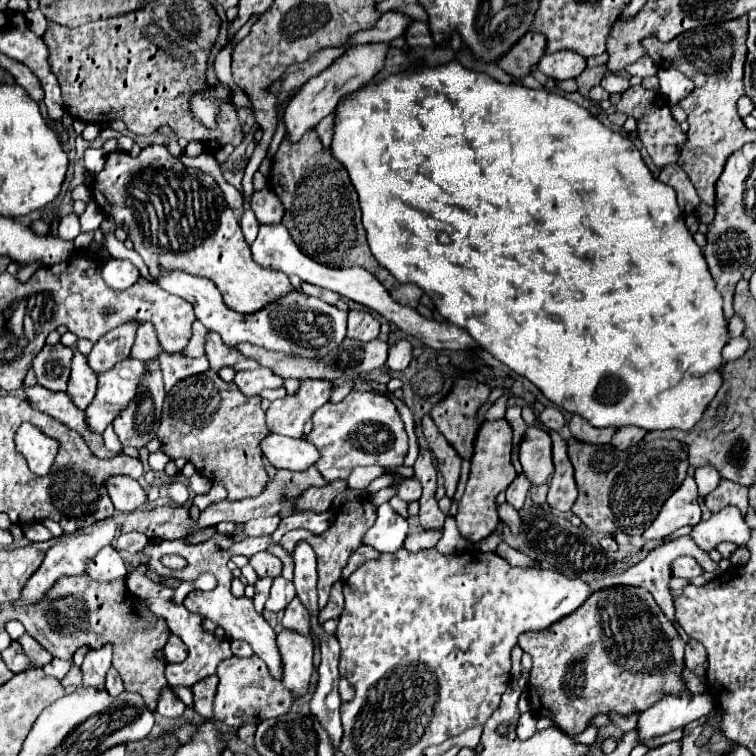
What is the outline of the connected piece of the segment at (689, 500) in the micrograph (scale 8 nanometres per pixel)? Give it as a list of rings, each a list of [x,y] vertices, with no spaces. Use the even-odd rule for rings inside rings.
[[[686,477],[680,489],[664,503],[662,511],[654,519],[654,523],[644,531],[644,539],[664,539],[672,535],[676,529],[684,525],[698,525],[702,517],[702,509],[696,497],[694,477]]]

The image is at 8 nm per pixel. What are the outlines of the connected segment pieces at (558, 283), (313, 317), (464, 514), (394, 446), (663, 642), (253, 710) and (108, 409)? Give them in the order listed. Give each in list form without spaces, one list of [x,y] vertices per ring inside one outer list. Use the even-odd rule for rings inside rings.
[[[450,61],[446,65],[440,65],[440,67],[434,67],[434,69],[422,69],[422,71],[416,71],[416,73],[394,73],[394,75],[388,75],[386,79],[382,79],[382,81],[370,81],[362,89],[344,95],[340,99],[340,103],[338,103],[338,107],[336,107],[336,119],[334,119],[332,131],[334,131],[334,135],[332,135],[330,151],[332,151],[332,157],[344,165],[344,169],[348,171],[350,183],[358,193],[358,201],[360,201],[360,209],[362,209],[362,225],[366,229],[368,245],[370,245],[372,255],[400,283],[416,283],[434,301],[438,313],[446,321],[466,329],[470,333],[470,337],[476,339],[476,343],[482,349],[492,353],[498,361],[508,365],[518,375],[524,375],[528,381],[532,381],[558,407],[582,415],[594,427],[636,425],[636,427],[642,427],[646,431],[650,431],[650,429],[670,429],[670,427],[688,431],[688,429],[692,429],[696,425],[696,421],[702,417],[706,405],[714,399],[714,395],[716,395],[716,391],[720,389],[720,383],[722,383],[720,369],[722,369],[724,361],[722,361],[720,351],[728,341],[726,319],[722,315],[722,295],[716,291],[716,283],[710,277],[710,271],[706,267],[702,249],[696,245],[692,233],[686,229],[684,215],[678,206],[676,193],[672,191],[672,187],[668,187],[668,185],[664,185],[664,183],[660,183],[660,181],[656,181],[652,177],[650,169],[644,165],[644,161],[640,157],[640,151],[634,147],[634,143],[630,139],[622,137],[616,131],[610,131],[596,117],[592,117],[584,107],[580,107],[578,103],[574,103],[574,101],[570,101],[570,99],[566,99],[566,97],[562,97],[558,93],[550,93],[550,91],[544,91],[544,89],[536,91],[536,89],[530,89],[530,87],[524,87],[524,85],[500,83],[500,81],[492,79],[486,73],[476,73],[476,71],[464,69],[458,61]]]
[[[172,271],[168,275],[158,277],[158,285],[172,293],[180,295],[188,303],[192,303],[196,317],[206,325],[206,329],[216,331],[226,345],[234,347],[238,343],[252,343],[268,351],[282,351],[290,357],[302,359],[320,359],[330,351],[338,349],[346,337],[346,313],[336,309],[334,305],[324,303],[322,299],[308,297],[302,291],[288,291],[276,301],[264,305],[260,311],[242,315],[228,309],[222,301],[216,285],[206,277],[194,277],[184,271]]]
[[[506,419],[484,421],[474,439],[474,451],[470,459],[470,479],[466,483],[462,499],[458,501],[458,513],[454,517],[460,533],[474,543],[490,535],[500,521],[496,495],[504,491],[508,483],[512,483],[512,479],[516,477],[516,469],[510,463],[510,451],[512,451],[512,429],[508,421]]]
[[[352,391],[346,399],[342,399],[340,403],[324,403],[314,415],[312,415],[312,431],[306,435],[306,439],[310,443],[316,445],[316,449],[320,451],[320,459],[314,463],[314,467],[322,473],[322,477],[326,481],[334,481],[334,479],[348,479],[348,475],[352,473],[354,467],[364,467],[364,465],[380,465],[380,467],[400,467],[402,465],[402,457],[406,457],[408,453],[408,435],[404,431],[404,423],[402,417],[396,409],[396,405],[374,391]],[[364,423],[374,423],[374,425],[384,425],[388,429],[388,451],[366,451],[360,449],[352,443],[356,431],[364,425]]]
[[[622,585],[618,591],[624,591],[624,595],[606,595],[606,591],[596,591],[588,601],[584,601],[584,607],[568,615],[568,619],[560,619],[560,623],[554,623],[546,631],[522,633],[518,637],[522,651],[532,657],[532,671],[528,679],[530,705],[538,709],[540,717],[552,719],[552,723],[568,737],[584,733],[592,717],[598,713],[640,713],[666,695],[682,695],[686,691],[682,677],[686,667],[686,643],[680,639],[678,629],[668,623],[666,615],[646,589]]]
[[[256,655],[248,659],[240,659],[240,657],[224,659],[218,665],[218,679],[220,683],[212,701],[212,707],[214,707],[212,719],[226,729],[236,729],[246,723],[258,725],[264,719],[286,715],[294,703],[292,693],[286,687],[282,687],[278,679],[270,675],[266,663]]]
[[[126,357],[110,371],[98,375],[98,389],[92,403],[86,407],[86,423],[92,433],[102,435],[130,401],[136,399],[138,387],[146,377],[146,361]]]

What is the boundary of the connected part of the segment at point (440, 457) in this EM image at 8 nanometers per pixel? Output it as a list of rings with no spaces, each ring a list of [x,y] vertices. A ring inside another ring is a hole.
[[[430,415],[422,417],[422,433],[428,441],[430,451],[434,453],[436,465],[444,477],[444,487],[446,487],[446,495],[452,499],[454,491],[456,491],[456,483],[460,477],[460,455],[456,453],[456,449],[444,439],[444,435],[440,435],[438,427],[434,425],[434,421],[430,419]]]

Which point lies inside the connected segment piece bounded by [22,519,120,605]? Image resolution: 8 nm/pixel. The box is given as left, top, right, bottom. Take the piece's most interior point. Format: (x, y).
(70, 556)

